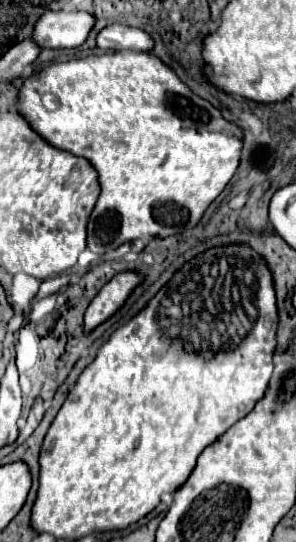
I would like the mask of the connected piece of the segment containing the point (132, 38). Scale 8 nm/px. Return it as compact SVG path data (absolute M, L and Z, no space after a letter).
M112 23L112 25L104 27L96 35L96 45L100 49L114 49L114 51L120 51L120 49L150 51L154 47L148 33L144 33L142 29L136 29L136 27L120 25L120 23Z

